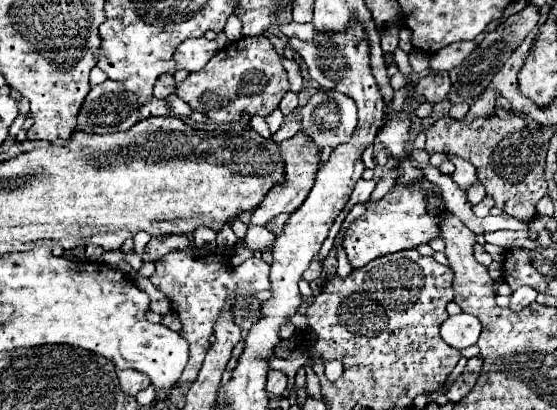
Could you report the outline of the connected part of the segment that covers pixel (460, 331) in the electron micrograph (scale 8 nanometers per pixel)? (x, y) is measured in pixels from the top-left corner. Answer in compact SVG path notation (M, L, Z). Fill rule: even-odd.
M460 313L444 321L442 339L454 349L466 349L478 341L480 329L480 321L474 315Z

